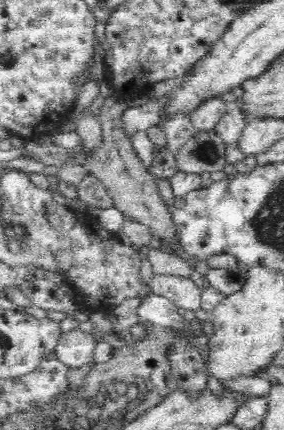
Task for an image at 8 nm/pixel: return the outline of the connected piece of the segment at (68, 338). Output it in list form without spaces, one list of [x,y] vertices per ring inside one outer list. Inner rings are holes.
[[[79,328],[63,333],[54,348],[56,359],[71,368],[81,368],[93,362],[96,340],[92,333],[84,333]]]

